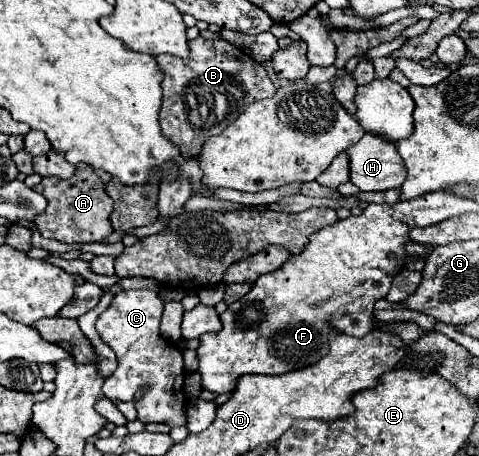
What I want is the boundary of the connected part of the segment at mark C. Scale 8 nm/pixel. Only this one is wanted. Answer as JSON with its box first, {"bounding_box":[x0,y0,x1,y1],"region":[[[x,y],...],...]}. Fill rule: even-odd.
{"bounding_box":[97,291,185,425],"region":[[[121,291],[113,297],[111,305],[97,319],[97,333],[115,351],[117,369],[105,379],[103,393],[109,399],[133,401],[137,409],[137,419],[141,423],[169,423],[185,425],[185,395],[183,395],[183,353],[169,345],[169,341],[159,331],[159,321],[163,313],[163,301],[155,291]],[[147,389],[147,393],[137,399],[135,393]]]}

